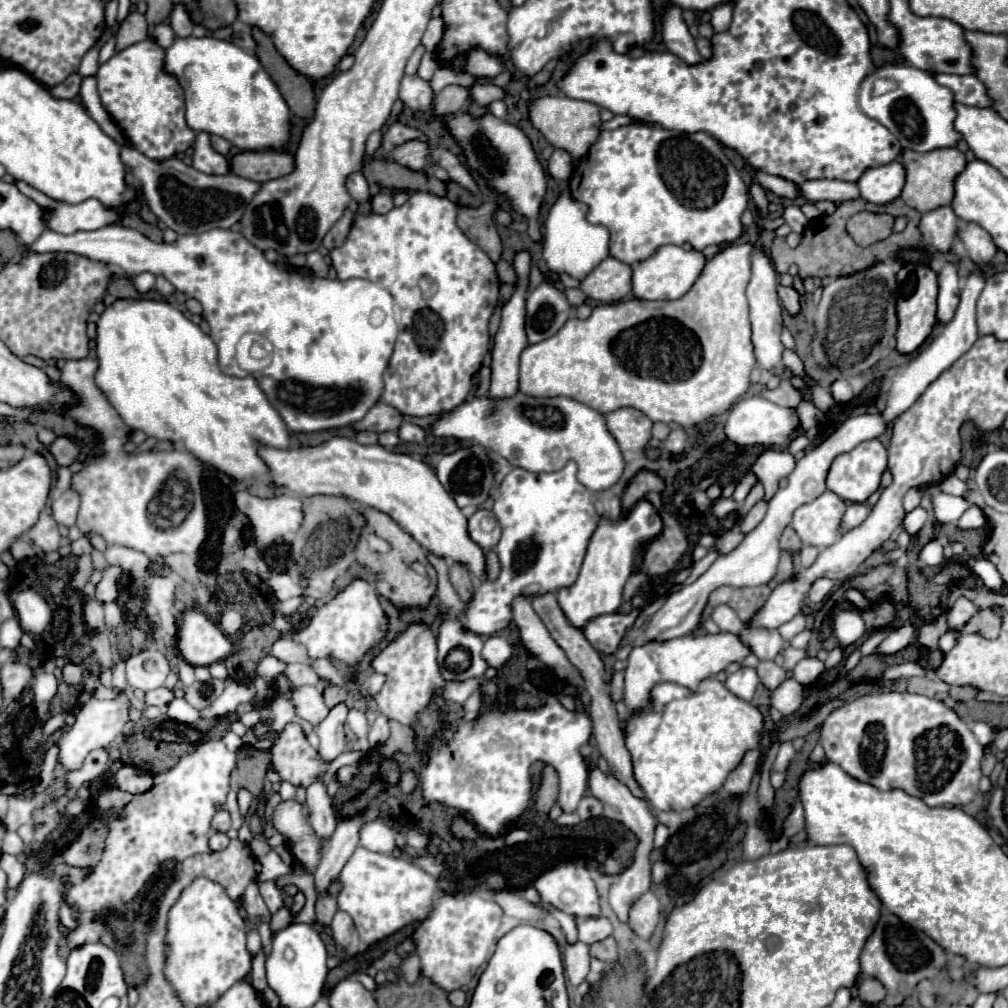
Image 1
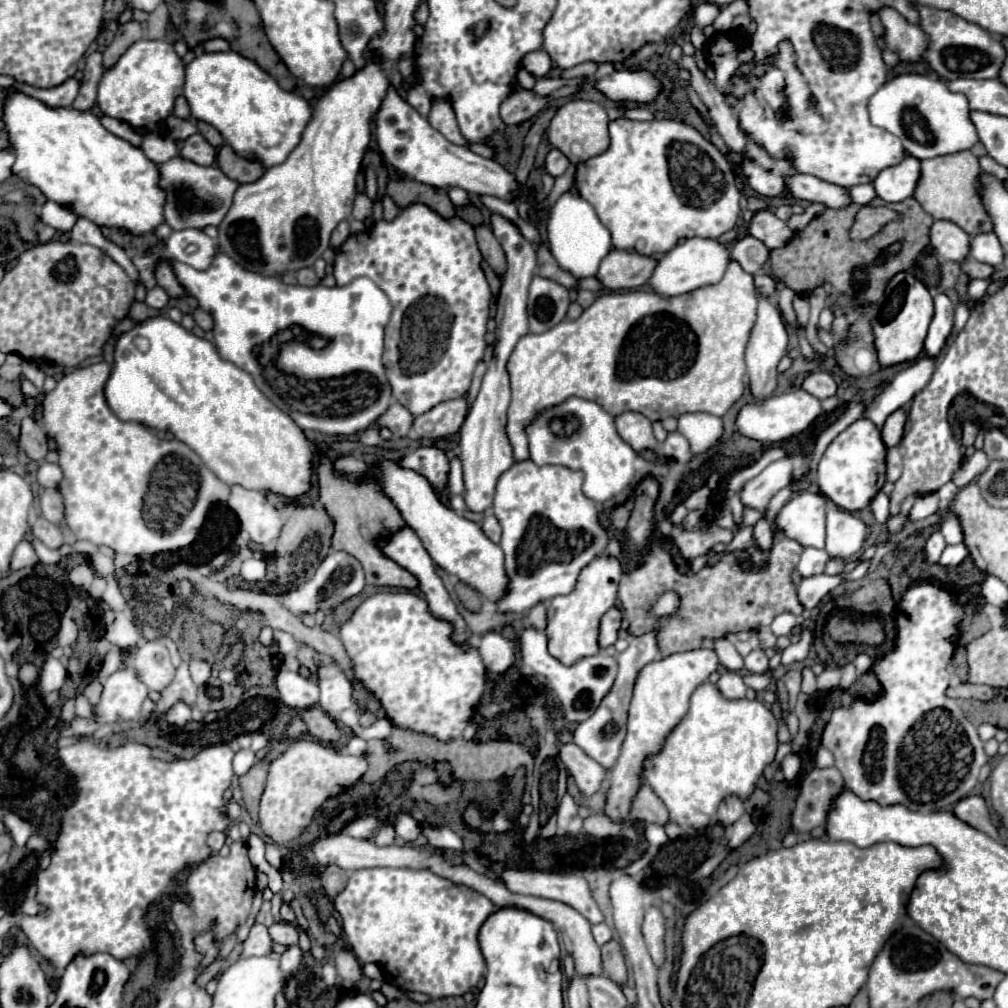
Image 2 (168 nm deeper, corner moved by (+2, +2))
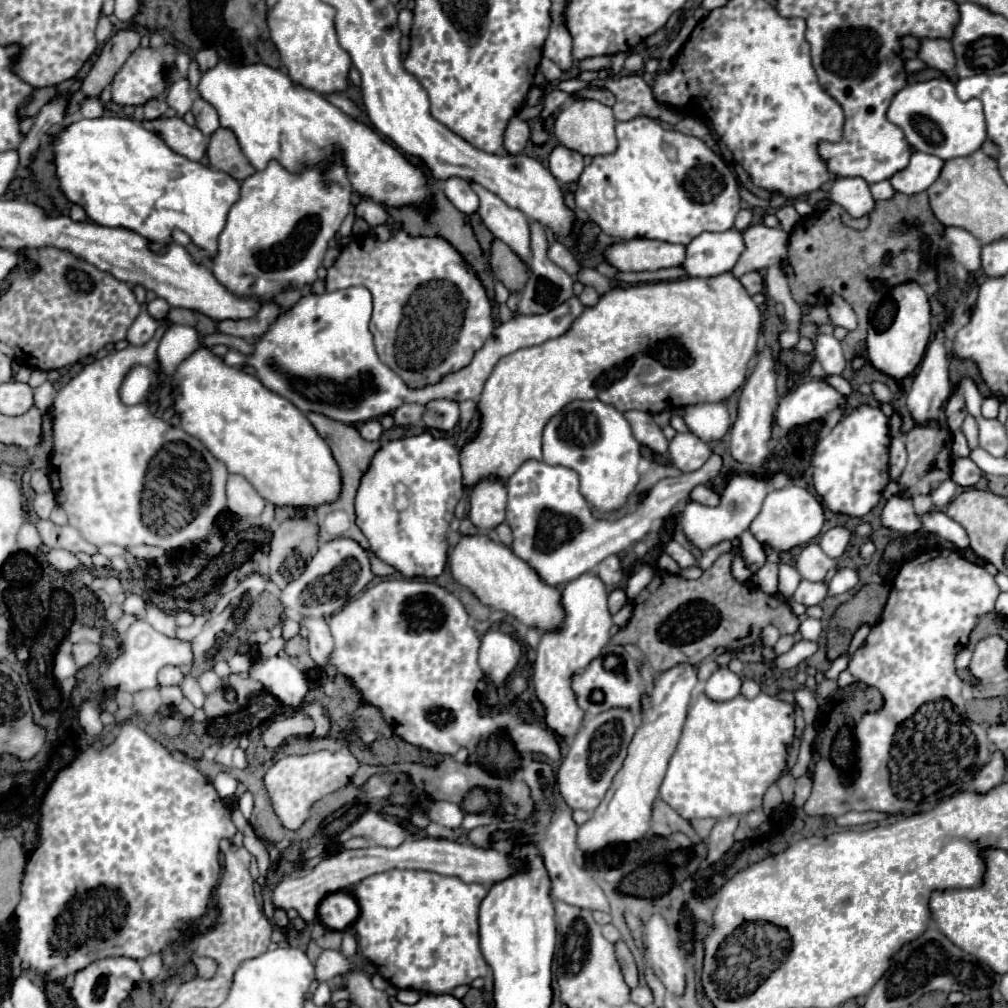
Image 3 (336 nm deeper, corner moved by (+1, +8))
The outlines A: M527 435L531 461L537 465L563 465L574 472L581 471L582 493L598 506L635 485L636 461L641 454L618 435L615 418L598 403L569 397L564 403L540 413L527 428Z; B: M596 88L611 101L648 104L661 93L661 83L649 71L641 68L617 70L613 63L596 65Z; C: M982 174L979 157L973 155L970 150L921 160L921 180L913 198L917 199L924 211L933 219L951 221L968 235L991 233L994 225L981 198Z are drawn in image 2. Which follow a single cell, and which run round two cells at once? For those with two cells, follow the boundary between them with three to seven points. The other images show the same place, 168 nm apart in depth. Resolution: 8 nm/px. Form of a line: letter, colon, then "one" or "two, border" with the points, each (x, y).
A: one
B: one
C: one

